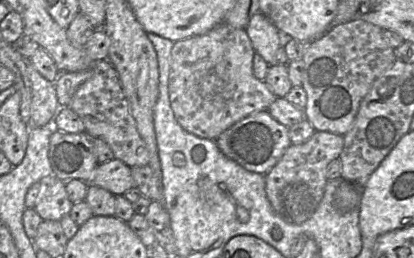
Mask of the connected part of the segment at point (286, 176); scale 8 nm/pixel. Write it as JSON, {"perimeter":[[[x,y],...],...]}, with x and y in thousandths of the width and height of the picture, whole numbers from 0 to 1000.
{"perimeter":[[[761,508],[734,554],[703,558],[659,651],[640,674],[645,767],[662,818],[688,857],[727,868],[768,806],[792,705],[795,636],[821,612],[831,570],[831,523]]]}

